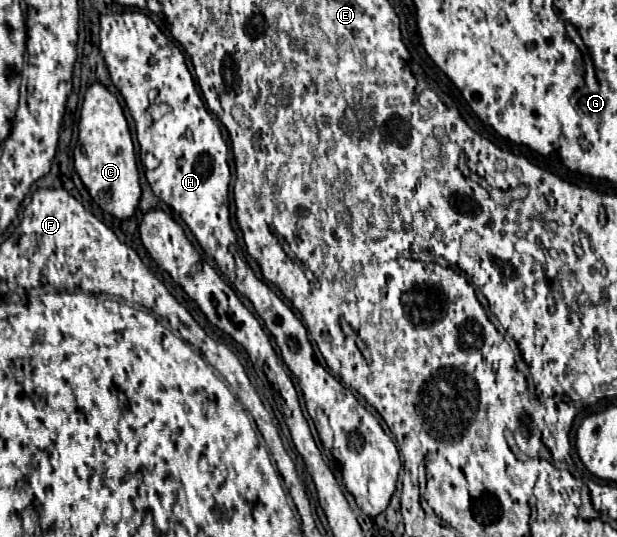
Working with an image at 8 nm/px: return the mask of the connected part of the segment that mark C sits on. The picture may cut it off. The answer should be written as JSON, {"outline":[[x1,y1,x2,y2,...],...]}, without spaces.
{"outline":[[94,83,84,95,78,137,86,154,78,144,73,155,74,167,90,197,102,211,110,213,112,217,122,221,130,219,136,213,142,197,134,145,118,99,100,83]]}

